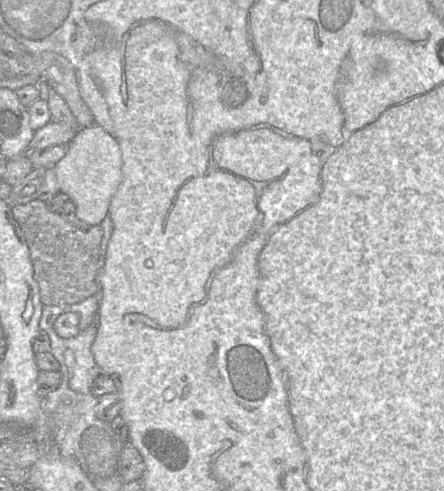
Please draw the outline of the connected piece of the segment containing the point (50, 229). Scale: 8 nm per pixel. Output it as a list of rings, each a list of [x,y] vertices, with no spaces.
[[[34,199],[25,204],[12,206],[12,215],[25,237],[41,302],[43,305],[71,306],[96,296],[99,292],[99,252],[103,230],[100,225],[81,230],[69,223],[61,213],[51,212],[44,201]]]

